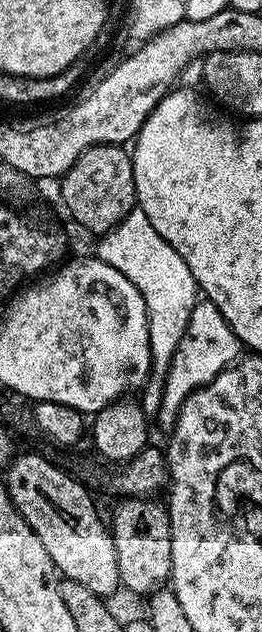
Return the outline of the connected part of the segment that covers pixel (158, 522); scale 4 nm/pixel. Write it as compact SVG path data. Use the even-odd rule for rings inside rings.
M123 499L114 512L112 535L116 558L120 566L121 587L142 598L157 592L169 581L172 570L172 538L170 537L170 510L161 499ZM162 503L162 504L161 504Z

